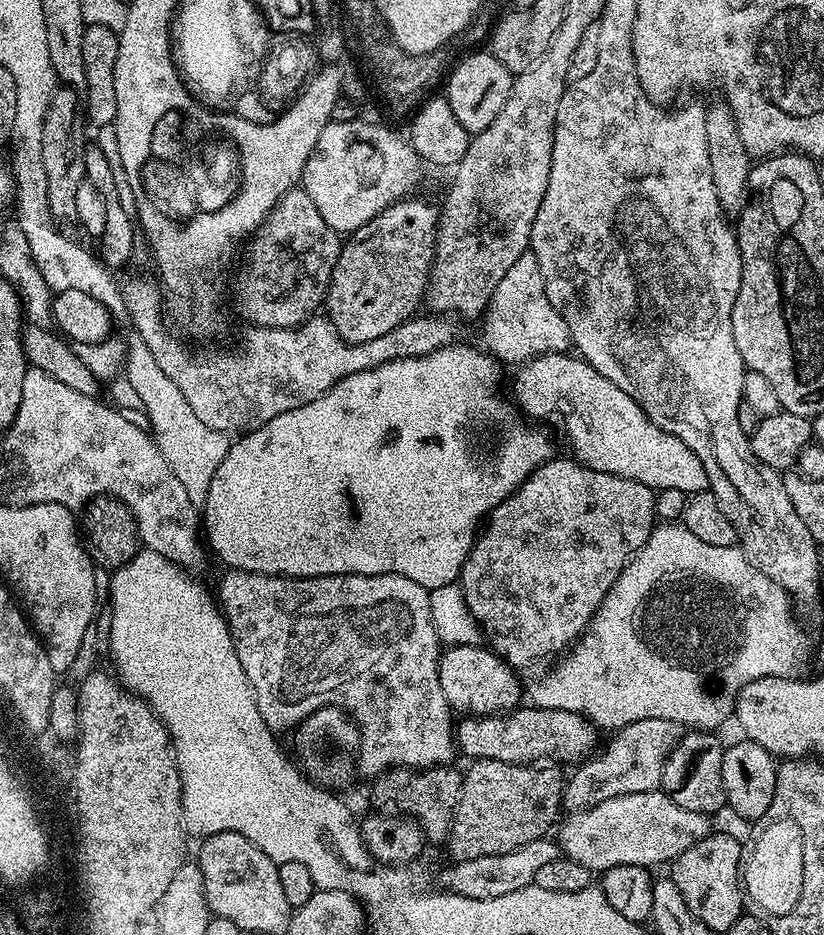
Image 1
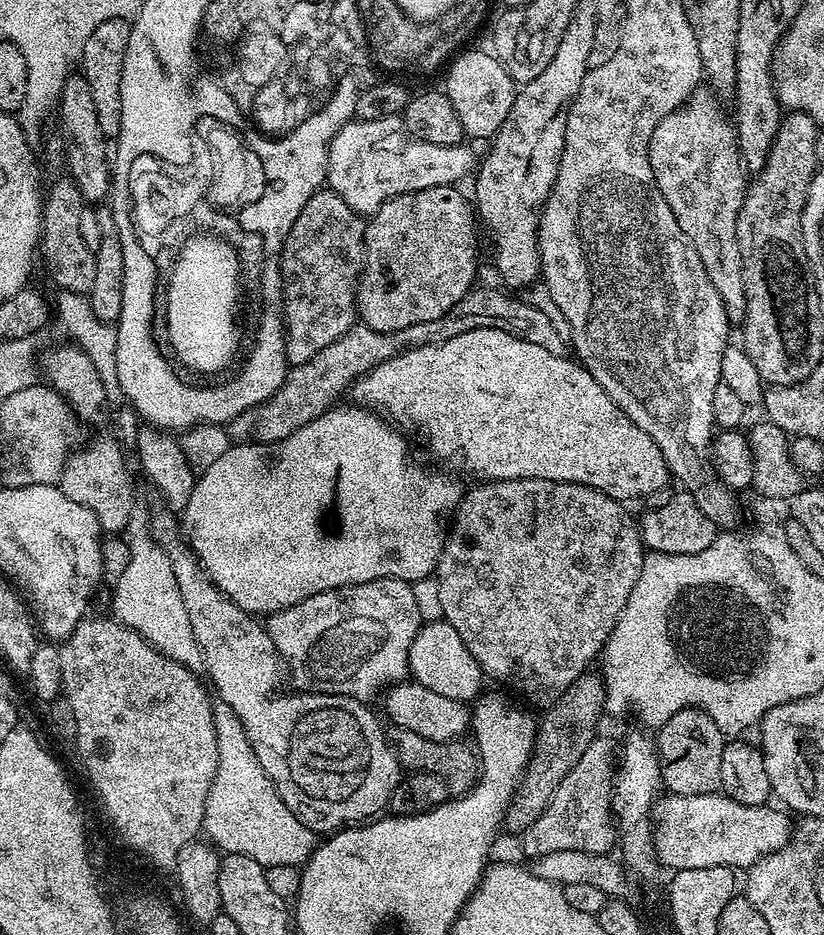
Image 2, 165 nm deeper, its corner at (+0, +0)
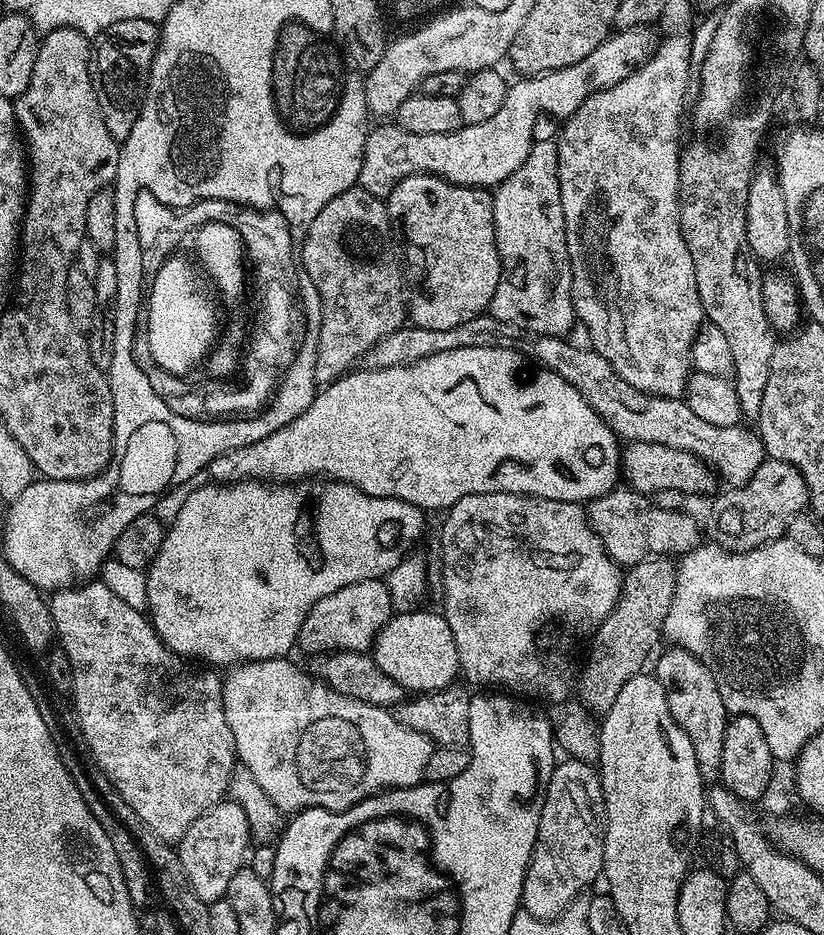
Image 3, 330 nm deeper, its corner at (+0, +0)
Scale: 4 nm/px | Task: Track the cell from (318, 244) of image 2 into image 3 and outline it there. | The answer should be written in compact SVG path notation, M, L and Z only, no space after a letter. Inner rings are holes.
M354 187L346 190L342 194L338 194L338 198L330 198L330 202L326 202L326 206L322 206L322 210L318 210L318 218L314 218L314 222L310 222L308 233L305 234L300 245L300 262L302 265L303 275L306 277L307 283L314 286L314 290L318 290L318 298L320 299L320 329L318 330L318 354L316 355L316 365L314 366L314 378L317 385L332 384L341 376L348 375L361 363L362 357L370 351L376 343L382 338L386 338L386 334L394 334L399 328L405 327L406 324L406 296L404 300L404 276L400 273L400 264L396 261L396 252L392 249L392 224L393 221L388 215L388 205L383 199L374 194L370 194L365 188Z

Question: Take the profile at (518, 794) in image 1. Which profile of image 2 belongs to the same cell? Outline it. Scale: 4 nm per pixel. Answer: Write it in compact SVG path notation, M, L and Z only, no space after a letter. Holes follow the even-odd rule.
M589 670L583 672L578 679L558 698L558 702L553 704L539 717L536 725L536 741L532 747L532 757L528 760L528 765L524 771L524 777L520 779L520 785L516 787L516 793L512 796L512 802L508 805L508 815L506 817L506 828L516 834L522 834L531 824L542 814L542 810L548 808L550 798L554 798L554 790L574 770L574 765L578 763L578 758L582 758L582 753L586 746L590 746L592 740L597 739L596 727L600 724L600 715L605 715L606 705L604 703L604 678L599 671Z

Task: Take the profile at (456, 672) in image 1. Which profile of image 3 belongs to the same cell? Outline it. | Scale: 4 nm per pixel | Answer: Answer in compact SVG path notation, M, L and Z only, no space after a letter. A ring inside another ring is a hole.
M439 611L398 612L387 620L384 628L376 636L370 655L389 678L394 678L398 686L412 694L437 692L449 687L460 672L458 646L454 646L454 634Z

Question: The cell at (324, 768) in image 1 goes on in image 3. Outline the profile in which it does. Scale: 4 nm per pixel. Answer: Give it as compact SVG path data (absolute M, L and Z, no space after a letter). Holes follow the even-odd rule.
M281 658L279 660L249 660L241 662L227 669L223 677L224 682L224 709L226 710L226 722L230 722L230 734L234 734L234 746L236 747L236 759L262 786L262 790L279 808L281 813L295 814L304 811L305 808L321 808L331 812L344 812L350 806L362 802L371 796L377 796L380 792L386 792L390 788L412 788L424 780L426 762L430 762L432 739L428 736L418 734L418 730L406 730L402 722L398 722L392 716L391 711L378 706L370 706L366 702L358 702L358 698L350 698L346 694L338 694L329 684L317 680L311 671L299 668L292 658Z

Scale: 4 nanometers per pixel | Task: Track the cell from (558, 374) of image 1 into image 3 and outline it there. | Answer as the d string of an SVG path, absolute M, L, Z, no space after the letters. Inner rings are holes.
M479 344L458 350L444 350L442 354L430 354L426 358L406 366L353 370L332 384L323 385L310 402L308 409L302 414L298 414L298 418L294 418L292 424L282 426L282 430L274 430L274 434L262 438L260 442L250 442L250 446L242 446L238 450L218 454L209 462L207 470L215 483L227 485L242 480L299 482L309 478L328 477L334 480L344 480L368 496L410 502L425 510L431 510L431 508L447 510L454 506L454 502L458 502L470 494L482 494L483 492L509 492L523 496L554 498L558 502L584 504L597 500L599 496L605 496L607 492L617 487L622 476L621 451L622 444L616 433L612 432L608 423L592 409L590 402L586 402L586 398L582 398L582 394L578 394L575 386L566 382L566 378L562 378L556 372L551 372L549 368L533 366L526 359L524 353L515 347Z

